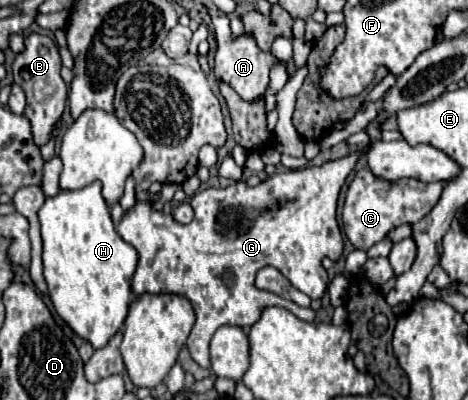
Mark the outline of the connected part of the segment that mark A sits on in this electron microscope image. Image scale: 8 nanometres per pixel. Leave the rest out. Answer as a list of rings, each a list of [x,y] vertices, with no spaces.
[[[214,16],[212,18],[212,26],[214,26],[214,34],[218,40],[218,50],[214,56],[214,76],[226,84],[230,84],[244,100],[258,100],[264,96],[266,92],[266,84],[268,84],[268,72],[270,66],[274,64],[272,54],[262,52],[252,36],[240,36],[240,38],[232,38],[230,36],[230,20],[228,16]]]

